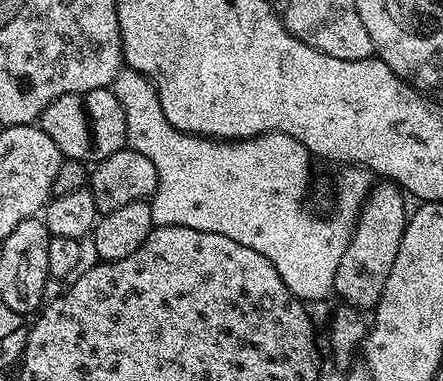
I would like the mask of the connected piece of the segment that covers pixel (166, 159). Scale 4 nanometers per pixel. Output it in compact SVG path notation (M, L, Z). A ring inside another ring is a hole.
M127 67L121 68L110 88L126 111L127 148L146 155L158 171L156 191L150 198L153 226L177 225L226 235L226 239L234 239L234 243L242 243L242 247L251 247L258 251L258 255L266 255L266 259L274 263L274 271L282 275L282 283L286 283L286 287L290 287L292 294L301 301L313 303L333 296L336 287L334 275L360 218L360 208L374 184L373 174L359 165L341 168L340 178L336 181L336 210L329 217L311 217L304 210L304 196L308 193L308 172L313 162L308 149L302 147L298 139L281 133L263 133L245 141L221 141L178 131L166 119L151 81Z

